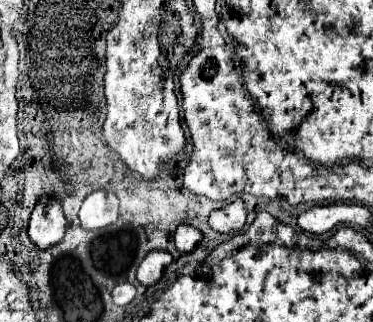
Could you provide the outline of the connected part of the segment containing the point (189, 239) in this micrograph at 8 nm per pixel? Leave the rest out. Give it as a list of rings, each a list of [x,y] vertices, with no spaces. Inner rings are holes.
[[[181,224],[181,226],[177,228],[177,232],[175,232],[175,246],[177,246],[179,252],[189,254],[189,252],[193,252],[193,248],[201,242],[201,238],[203,238],[203,236],[201,236],[199,230],[195,230],[193,226]]]

